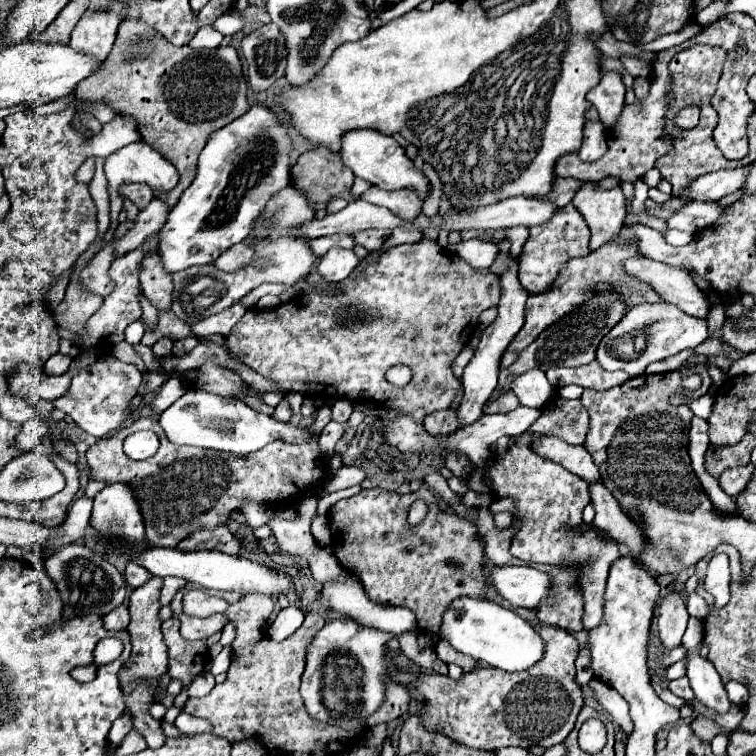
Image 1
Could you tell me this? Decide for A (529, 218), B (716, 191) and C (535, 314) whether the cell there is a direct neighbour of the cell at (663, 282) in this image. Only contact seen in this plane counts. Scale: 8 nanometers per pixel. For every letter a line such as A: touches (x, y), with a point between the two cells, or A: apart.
A: apart
B: apart
C: touches (641, 280)

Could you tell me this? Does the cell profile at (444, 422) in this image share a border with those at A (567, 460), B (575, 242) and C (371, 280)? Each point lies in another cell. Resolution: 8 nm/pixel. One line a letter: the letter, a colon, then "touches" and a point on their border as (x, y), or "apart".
A: apart
B: apart
C: touches (434, 412)

